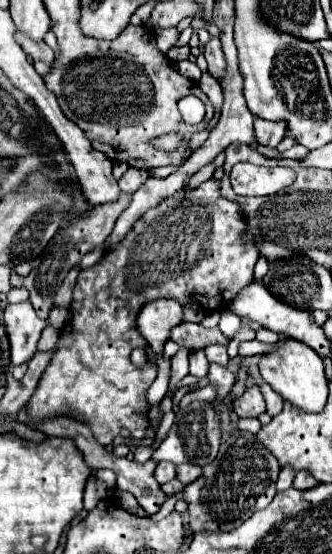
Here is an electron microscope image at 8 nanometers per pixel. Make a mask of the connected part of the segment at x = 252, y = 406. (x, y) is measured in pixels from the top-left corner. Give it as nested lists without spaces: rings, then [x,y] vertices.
[[[258,386],[246,388],[246,392],[234,400],[234,412],[238,416],[260,416],[264,412],[264,396]]]

